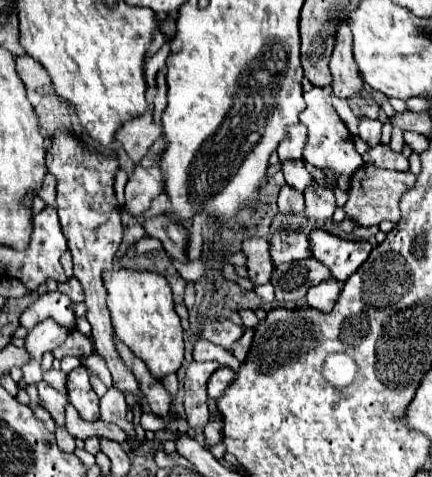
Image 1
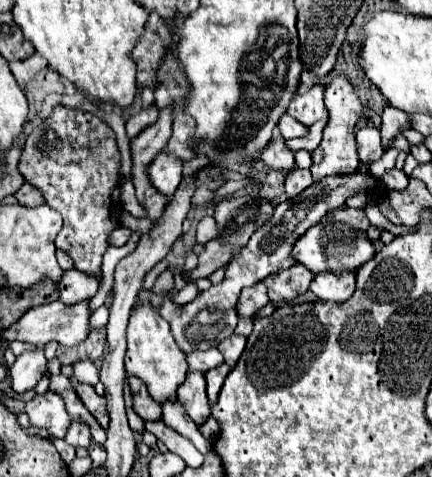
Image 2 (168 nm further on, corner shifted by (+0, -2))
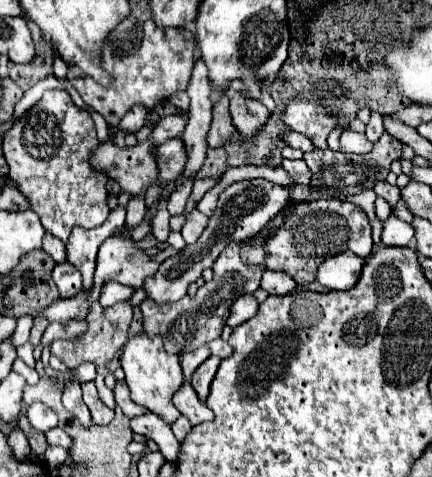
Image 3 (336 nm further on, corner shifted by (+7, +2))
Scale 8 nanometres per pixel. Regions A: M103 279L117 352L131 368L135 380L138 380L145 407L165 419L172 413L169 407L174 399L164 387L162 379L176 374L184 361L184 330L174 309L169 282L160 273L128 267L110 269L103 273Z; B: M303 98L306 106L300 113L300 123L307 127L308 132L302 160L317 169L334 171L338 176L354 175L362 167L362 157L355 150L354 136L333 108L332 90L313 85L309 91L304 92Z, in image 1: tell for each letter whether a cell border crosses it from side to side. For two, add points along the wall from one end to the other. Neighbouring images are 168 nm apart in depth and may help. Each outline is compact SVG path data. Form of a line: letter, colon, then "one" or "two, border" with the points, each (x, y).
A: two, border (115, 336), (141, 359), (148, 371), (161, 382)
B: one

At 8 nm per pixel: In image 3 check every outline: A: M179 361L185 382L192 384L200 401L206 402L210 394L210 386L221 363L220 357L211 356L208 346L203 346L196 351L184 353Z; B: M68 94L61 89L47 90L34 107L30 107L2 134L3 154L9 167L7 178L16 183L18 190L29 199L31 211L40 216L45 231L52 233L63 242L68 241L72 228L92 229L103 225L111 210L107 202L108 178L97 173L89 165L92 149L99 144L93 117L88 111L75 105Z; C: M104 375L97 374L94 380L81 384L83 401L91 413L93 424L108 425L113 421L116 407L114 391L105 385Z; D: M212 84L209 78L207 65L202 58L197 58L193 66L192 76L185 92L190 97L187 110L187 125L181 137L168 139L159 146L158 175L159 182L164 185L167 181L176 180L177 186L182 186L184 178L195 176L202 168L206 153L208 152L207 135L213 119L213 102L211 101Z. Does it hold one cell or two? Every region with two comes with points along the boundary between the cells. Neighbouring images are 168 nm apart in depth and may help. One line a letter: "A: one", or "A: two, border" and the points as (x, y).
A: two, border (211, 356), (191, 375), (190, 382)
B: one
C: two, border (93, 380), (97, 395), (112, 410)
D: two, border (181, 137), (187, 159), (182, 174), (175, 179)

